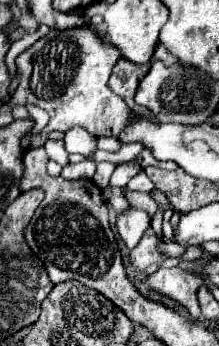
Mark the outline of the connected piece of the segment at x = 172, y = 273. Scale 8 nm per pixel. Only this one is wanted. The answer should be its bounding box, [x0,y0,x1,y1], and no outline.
[144,268,202,319]

